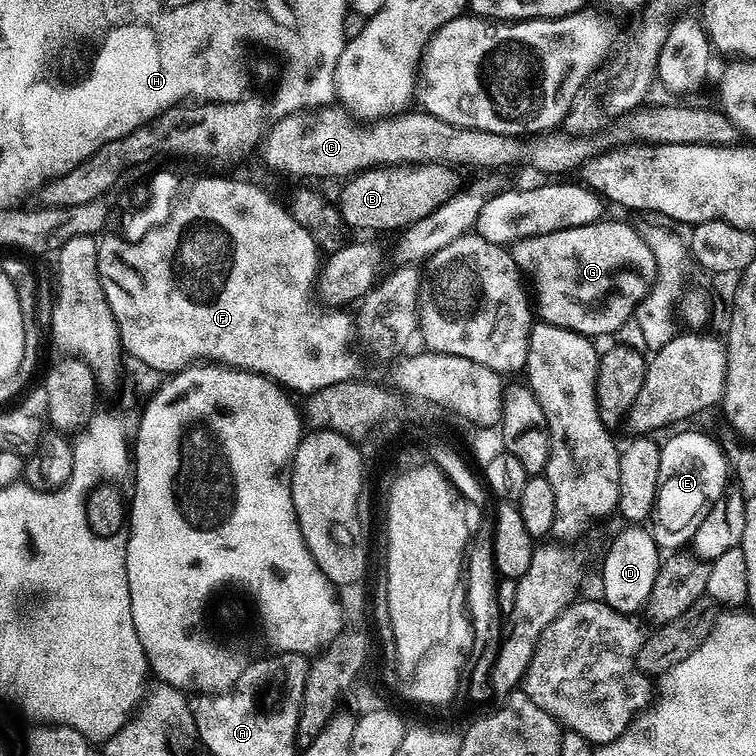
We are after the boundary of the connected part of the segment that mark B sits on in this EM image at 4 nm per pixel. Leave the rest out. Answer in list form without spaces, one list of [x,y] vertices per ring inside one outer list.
[[[386,164],[379,168],[365,168],[353,175],[348,184],[340,192],[338,207],[345,225],[352,228],[373,228],[376,232],[392,232],[403,230],[408,225],[426,218],[438,206],[445,204],[451,196],[462,188],[460,176],[450,164]]]

